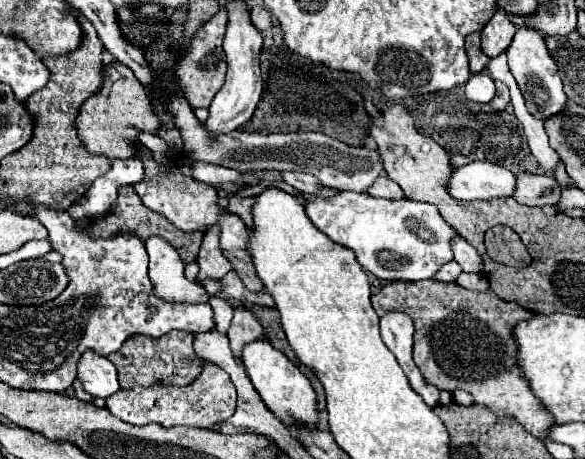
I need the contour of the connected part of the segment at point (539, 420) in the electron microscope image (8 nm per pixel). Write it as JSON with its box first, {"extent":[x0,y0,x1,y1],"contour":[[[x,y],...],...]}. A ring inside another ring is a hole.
{"extent":[371,280,557,438],"contour":[[[421,280],[421,282],[389,282],[385,284],[375,296],[371,296],[371,304],[379,316],[387,312],[407,312],[415,322],[415,348],[413,360],[419,366],[421,374],[427,382],[435,384],[439,390],[467,390],[473,394],[475,404],[487,406],[497,416],[515,416],[517,422],[527,428],[535,438],[545,438],[549,430],[557,424],[549,418],[541,400],[529,390],[529,382],[521,374],[515,352],[517,344],[513,338],[513,326],[521,320],[529,320],[533,314],[519,306],[517,302],[505,302],[493,294],[493,290],[477,292],[461,288],[457,282],[435,282],[435,280]]]}

